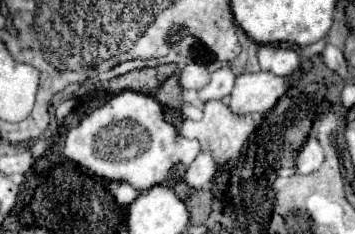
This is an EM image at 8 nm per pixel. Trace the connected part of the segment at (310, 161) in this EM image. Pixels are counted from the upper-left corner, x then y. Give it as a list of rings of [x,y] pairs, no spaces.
[[[309,137],[295,159],[295,169],[299,175],[309,175],[315,173],[321,167],[321,163],[323,163],[323,149],[315,137]]]

